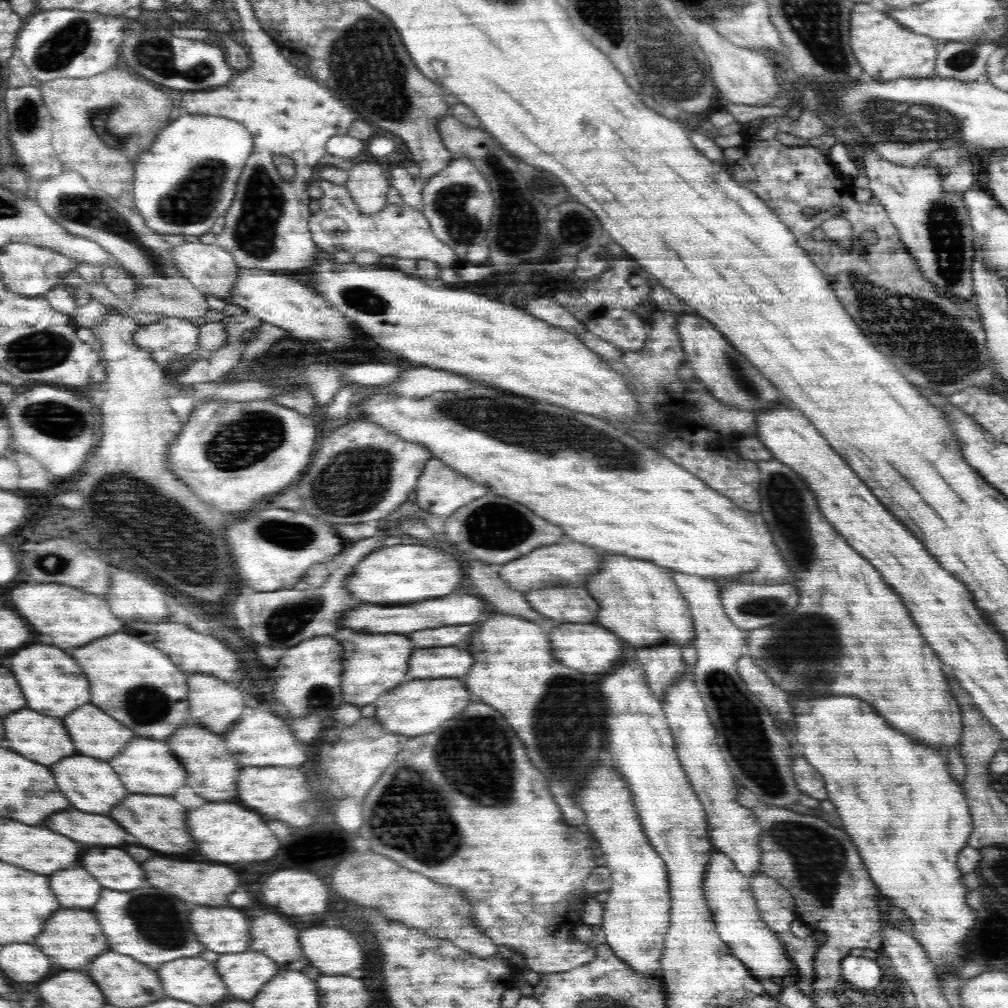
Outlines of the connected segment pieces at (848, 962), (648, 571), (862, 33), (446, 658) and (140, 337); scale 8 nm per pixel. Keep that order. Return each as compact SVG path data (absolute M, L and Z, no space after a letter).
M846 955L841 960L841 978L856 986L858 990L875 989L886 974L880 959L870 959Z
M608 556L598 574L592 576L592 580L588 580L586 588L588 592L592 592L595 600L600 602L600 616L598 616L600 626L616 632L620 638L628 640L634 646L654 647L662 643L680 643L680 646L684 646L696 640L690 605L676 586L670 570L644 559L632 560L626 556Z
M868 3L856 4L852 8L850 20L850 44L860 63L860 66L873 78L874 81L890 83L898 79L934 78L936 66L936 40L930 36L918 34L906 27L900 26L896 19L892 19L885 10L880 11Z
M454 646L416 649L410 655L407 676L401 684L414 679L462 678L474 662L475 657L468 650L456 650Z
M162 317L150 325L141 321L140 326L141 328L133 334L132 340L136 346L149 353L168 349L183 356L200 350L198 346L200 330L186 319Z

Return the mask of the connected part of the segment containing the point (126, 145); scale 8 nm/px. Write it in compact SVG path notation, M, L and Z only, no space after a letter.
M108 68L96 76L84 78L56 78L39 86L45 106L48 107L52 131L51 143L66 170L82 175L94 190L101 190L126 208L133 206L133 169L144 148L156 140L156 132L170 124L174 100L152 82L128 74L126 68Z

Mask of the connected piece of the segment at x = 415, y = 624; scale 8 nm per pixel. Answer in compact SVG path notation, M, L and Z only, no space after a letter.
M446 596L446 598L434 598L424 600L416 604L402 604L402 606L364 606L356 608L356 612L348 612L344 616L344 628L352 628L352 632L416 632L424 628L438 628L444 624L472 624L478 622L480 614L486 610L484 602L476 596Z

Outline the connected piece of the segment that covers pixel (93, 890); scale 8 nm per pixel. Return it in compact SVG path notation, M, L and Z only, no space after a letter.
M68 868L52 874L52 892L64 908L90 908L98 902L102 886L84 868Z

